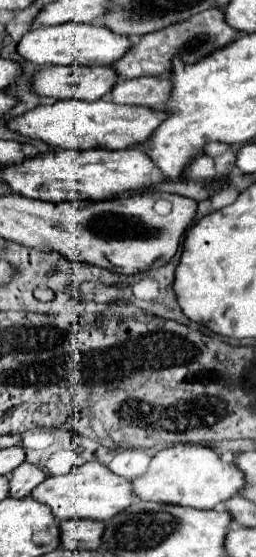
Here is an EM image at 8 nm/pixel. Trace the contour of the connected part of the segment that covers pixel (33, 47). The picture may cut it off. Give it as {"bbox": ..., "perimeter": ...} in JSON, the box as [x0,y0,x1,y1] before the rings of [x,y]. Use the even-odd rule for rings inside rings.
{"bbox":[18,23,132,65],"perimeter":[[[62,23],[58,27],[36,27],[26,33],[18,45],[18,53],[38,65],[112,65],[116,63],[128,49],[132,41],[126,35],[118,35],[102,25],[86,25],[86,23]]]}

